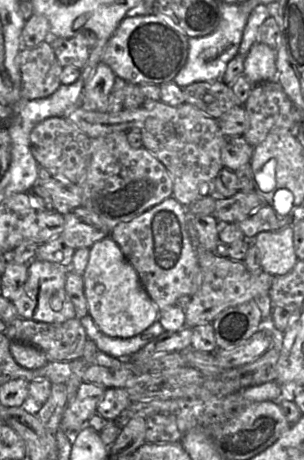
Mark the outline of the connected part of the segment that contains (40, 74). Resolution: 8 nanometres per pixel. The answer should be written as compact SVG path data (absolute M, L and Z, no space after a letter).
M50 41L33 48L22 47L19 53L21 99L45 98L61 83L63 67L58 62Z

